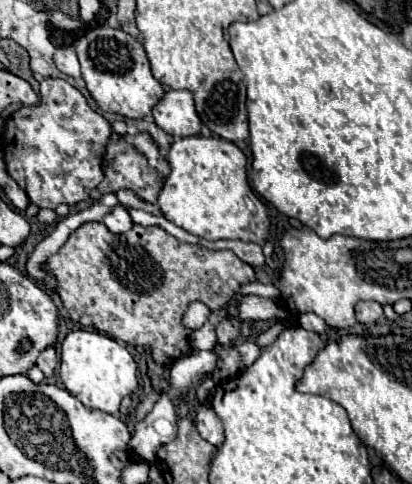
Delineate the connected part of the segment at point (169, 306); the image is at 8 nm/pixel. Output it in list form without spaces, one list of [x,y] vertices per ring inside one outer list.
[[[86,222],[70,234],[66,244],[54,256],[48,258],[46,268],[56,276],[56,292],[74,322],[132,346],[152,346],[152,356],[160,366],[168,366],[172,360],[180,360],[192,352],[190,334],[194,330],[186,328],[182,322],[192,302],[200,300],[212,312],[226,310],[230,318],[238,318],[238,304],[244,298],[244,294],[240,294],[240,286],[256,280],[254,268],[230,250],[208,250],[186,244],[170,236],[160,226],[144,228],[138,224],[128,232],[112,234],[102,222]]]

